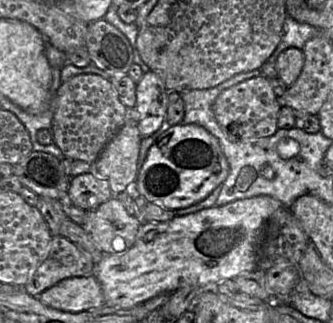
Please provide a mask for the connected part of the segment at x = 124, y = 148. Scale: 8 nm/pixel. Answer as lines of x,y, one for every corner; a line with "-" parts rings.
123,125
93,163
98,176
108,180
113,194
125,192
136,181
141,140
137,126

